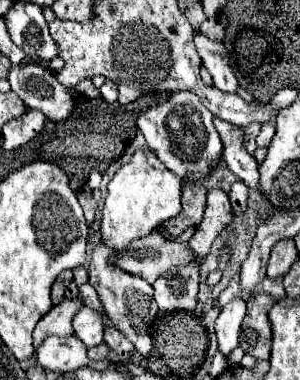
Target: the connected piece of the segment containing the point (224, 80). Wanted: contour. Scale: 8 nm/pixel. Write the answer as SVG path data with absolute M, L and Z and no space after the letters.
M195 30L193 42L197 46L201 60L203 60L203 66L213 76L215 88L219 88L221 92L237 92L237 78L233 74L231 60L229 60L229 54L225 50L225 44L203 36L199 30Z

